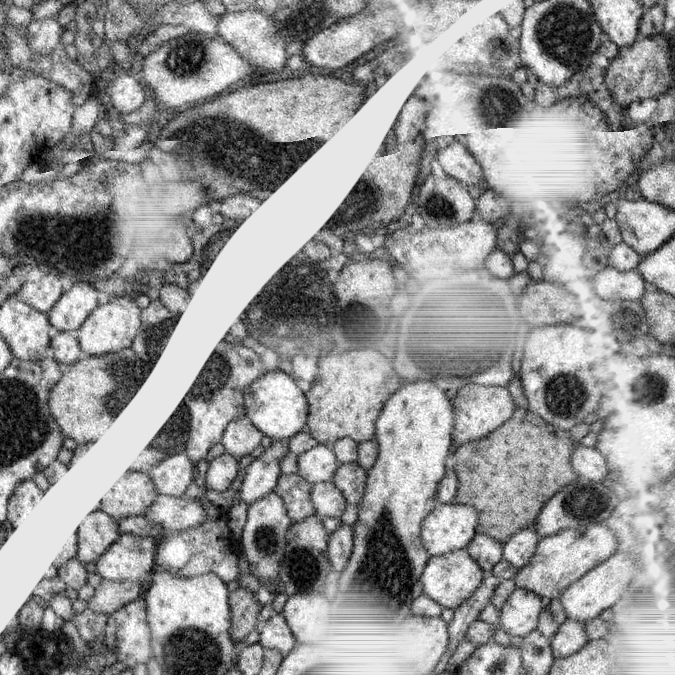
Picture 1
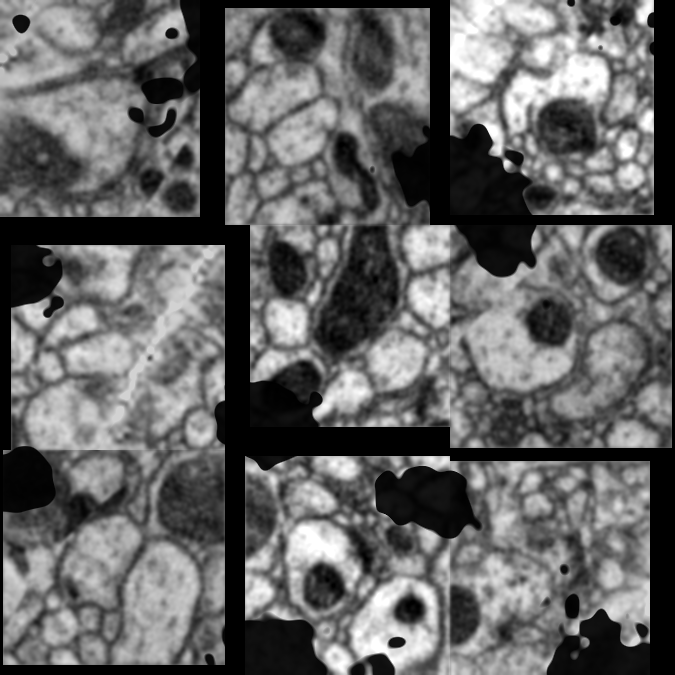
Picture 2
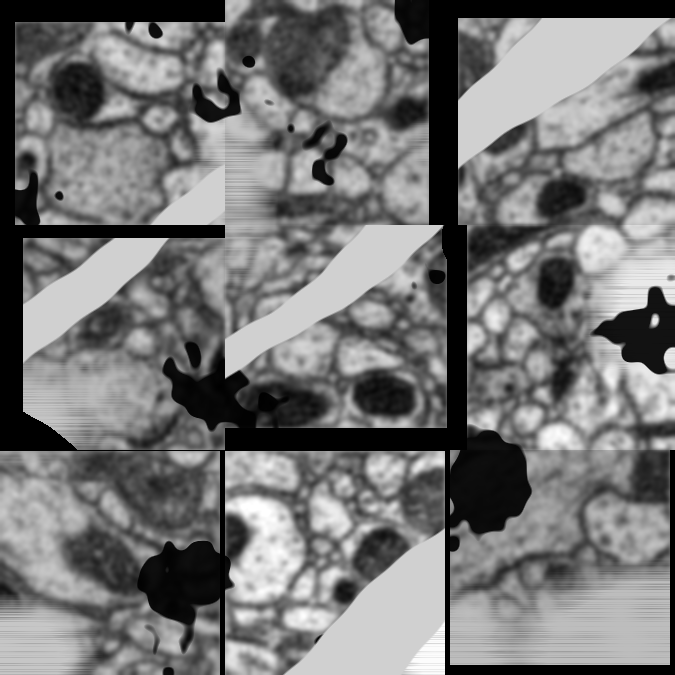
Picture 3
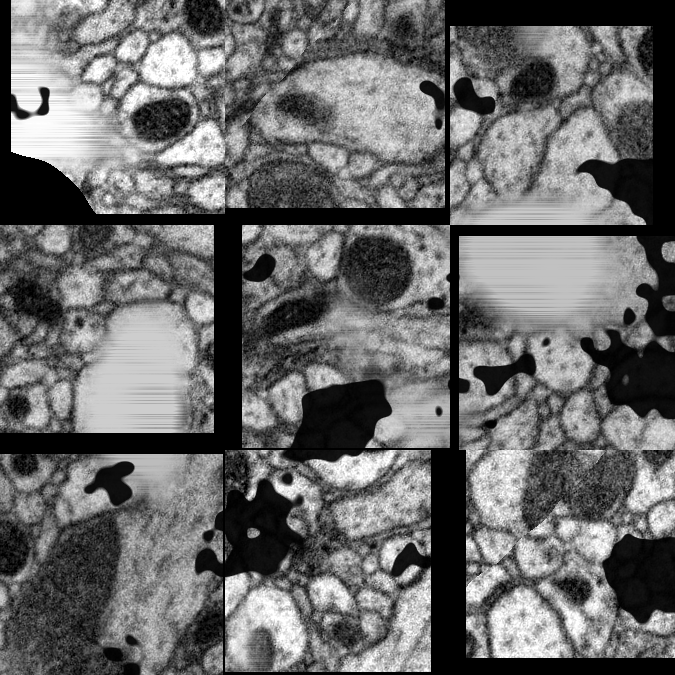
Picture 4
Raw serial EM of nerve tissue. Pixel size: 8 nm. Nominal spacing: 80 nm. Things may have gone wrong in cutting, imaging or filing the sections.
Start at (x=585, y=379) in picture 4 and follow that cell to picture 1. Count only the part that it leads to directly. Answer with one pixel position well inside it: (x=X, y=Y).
(x=452, y=580)

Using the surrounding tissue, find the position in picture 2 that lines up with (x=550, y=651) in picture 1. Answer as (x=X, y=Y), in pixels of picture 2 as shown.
(x=259, y=187)

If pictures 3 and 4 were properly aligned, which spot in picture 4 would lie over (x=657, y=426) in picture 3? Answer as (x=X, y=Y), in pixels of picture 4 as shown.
(x=514, y=595)

